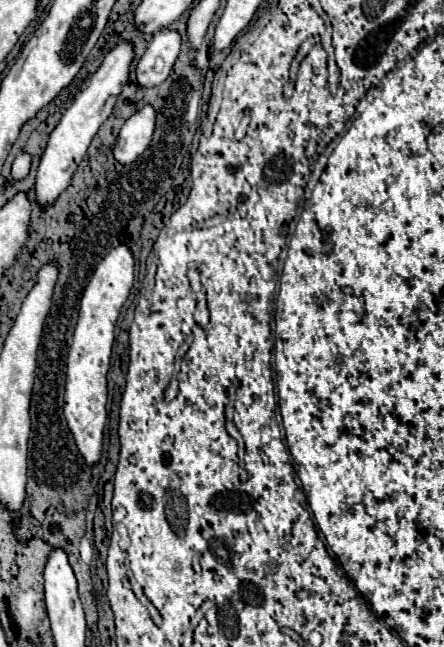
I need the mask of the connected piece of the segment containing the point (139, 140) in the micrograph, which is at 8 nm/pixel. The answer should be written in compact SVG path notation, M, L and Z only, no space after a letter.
M147 105L133 113L119 131L117 143L113 147L115 161L119 161L119 165L129 165L131 161L135 161L151 143L153 129L155 129L153 107Z

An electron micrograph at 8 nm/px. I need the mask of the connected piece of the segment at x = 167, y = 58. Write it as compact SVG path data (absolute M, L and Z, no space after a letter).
M161 29L153 35L147 51L137 63L137 85L139 87L151 87L161 85L177 61L181 49L181 35L171 29Z

